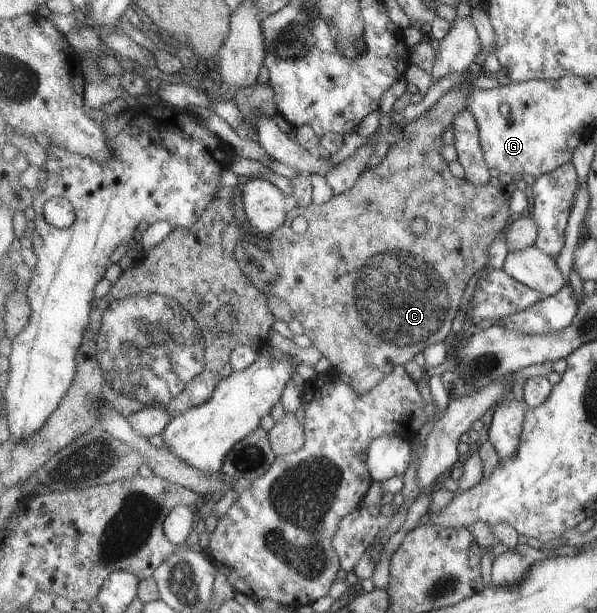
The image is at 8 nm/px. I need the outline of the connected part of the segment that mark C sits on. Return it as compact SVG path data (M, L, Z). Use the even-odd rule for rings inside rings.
M461 84L450 89L443 94L428 111L425 111L418 119L413 119L409 125L402 131L405 137L390 145L387 157L382 163L372 168L367 168L361 179L353 186L351 191L345 194L336 195L323 205L313 202L310 207L293 205L288 217L287 223L275 231L270 237L271 247L267 250L261 250L258 245L248 238L245 243L239 244L236 249L238 260L247 274L247 277L267 293L267 295L278 295L285 298L291 304L294 316L304 326L305 333L323 355L336 366L341 375L346 377L353 385L359 395L367 395L372 389L375 389L386 377L398 367L404 366L405 363L413 361L415 355L421 353L439 341L445 341L453 331L458 328L459 321L462 317L463 306L466 304L466 298L472 288L472 283L480 272L489 266L489 249L495 243L495 239L501 235L501 231L510 227L513 222L514 214L511 207L511 200L506 199L503 188L494 187L490 184L475 185L466 177L459 178L453 175L449 161L445 159L445 146L447 136L452 133L455 119L459 113L467 110L467 105L471 105L471 91L477 89L467 84ZM423 217L428 224L428 230L425 235L417 235L413 225L415 221Z

